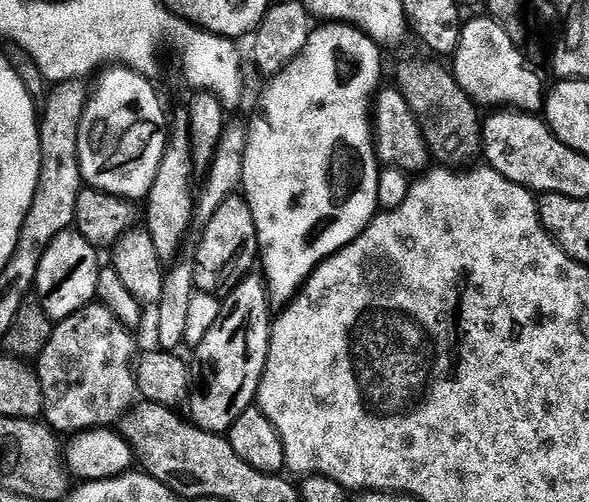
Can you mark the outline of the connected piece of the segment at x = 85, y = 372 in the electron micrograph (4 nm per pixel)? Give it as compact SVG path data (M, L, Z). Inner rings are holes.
M102 303L85 305L52 328L49 343L37 358L37 372L43 392L43 417L56 434L86 433L88 429L111 427L116 424L114 421L124 420L122 417L134 407L135 399L137 401L140 396L135 378L135 336L110 306Z

